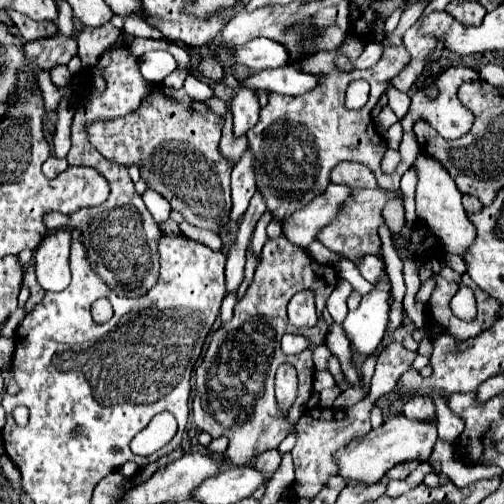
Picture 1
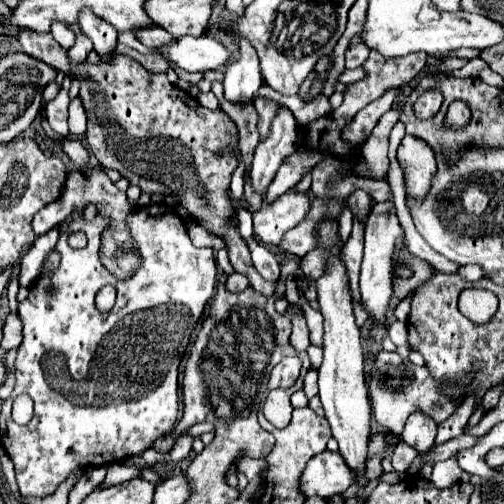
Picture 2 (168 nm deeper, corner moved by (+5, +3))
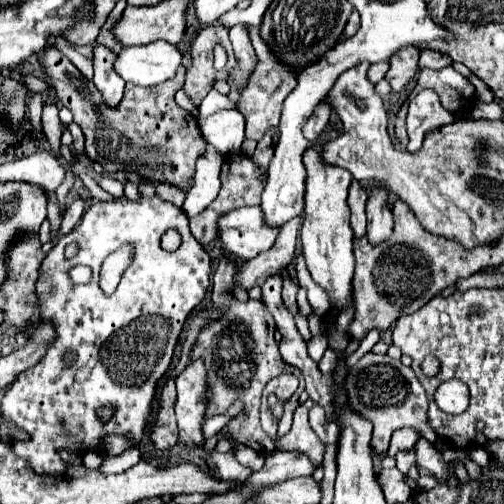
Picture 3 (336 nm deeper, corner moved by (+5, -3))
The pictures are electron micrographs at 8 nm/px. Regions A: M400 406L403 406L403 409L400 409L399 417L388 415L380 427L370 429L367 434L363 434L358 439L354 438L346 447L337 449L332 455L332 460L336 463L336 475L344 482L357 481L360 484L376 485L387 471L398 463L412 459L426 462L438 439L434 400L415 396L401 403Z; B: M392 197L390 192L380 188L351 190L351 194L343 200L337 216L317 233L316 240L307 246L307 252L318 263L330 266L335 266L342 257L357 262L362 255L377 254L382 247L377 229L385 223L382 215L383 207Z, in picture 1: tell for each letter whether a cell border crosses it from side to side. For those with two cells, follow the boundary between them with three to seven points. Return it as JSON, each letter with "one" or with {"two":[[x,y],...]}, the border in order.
{"A":{"two":[[400,412],[415,421],[435,422]]},"B":{"two":[[315,240],[318,240],[326,248],[336,251],[342,256]]}}

